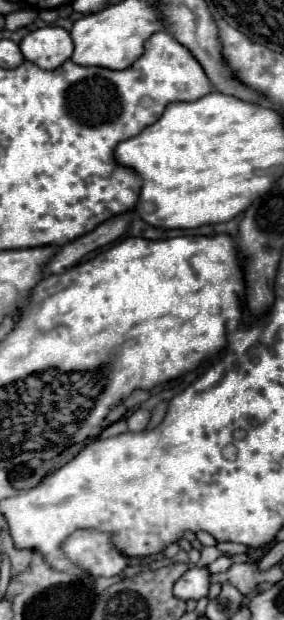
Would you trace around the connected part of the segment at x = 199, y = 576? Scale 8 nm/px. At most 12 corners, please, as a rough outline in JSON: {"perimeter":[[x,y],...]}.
{"perimeter":[[207,566],[189,568],[173,588],[181,600],[207,596],[211,572]]}

